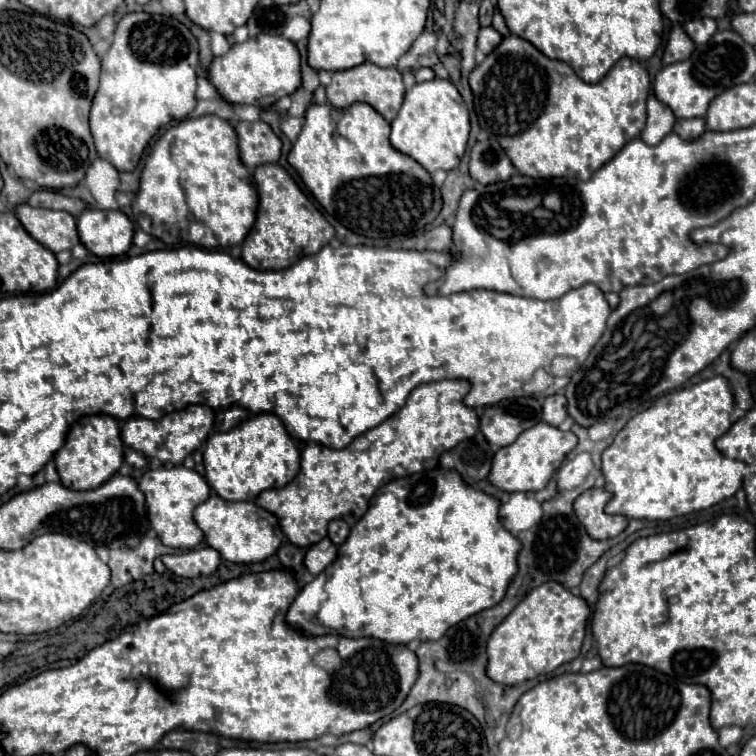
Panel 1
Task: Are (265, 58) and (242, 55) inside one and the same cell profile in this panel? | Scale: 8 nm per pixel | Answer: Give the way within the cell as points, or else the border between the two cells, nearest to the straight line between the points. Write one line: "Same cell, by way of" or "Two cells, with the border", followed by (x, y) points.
Same cell, by way of (252, 53)

